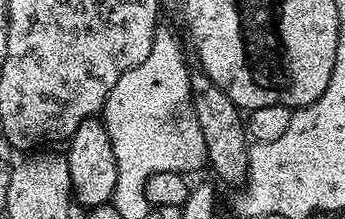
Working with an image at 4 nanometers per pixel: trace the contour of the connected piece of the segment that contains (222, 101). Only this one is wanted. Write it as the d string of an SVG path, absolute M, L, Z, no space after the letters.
M194 71L190 74L190 108L204 135L209 168L214 168L215 175L224 184L241 186L250 170L250 145L238 105L232 103L232 99L228 99L228 95L224 95L224 91L220 91L220 87L216 87L206 73Z

